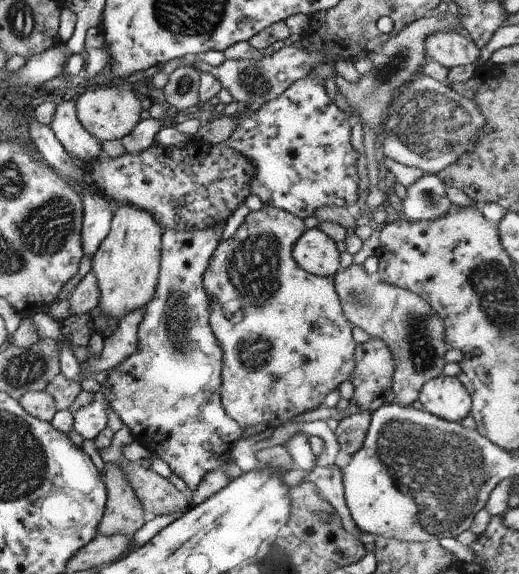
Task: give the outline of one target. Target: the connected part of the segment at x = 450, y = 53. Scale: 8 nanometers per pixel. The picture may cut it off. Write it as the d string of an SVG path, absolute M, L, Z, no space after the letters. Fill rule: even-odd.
M454 31L432 33L432 36L428 37L427 47L429 60L444 65L448 70L460 65L475 65L482 52L470 37Z

